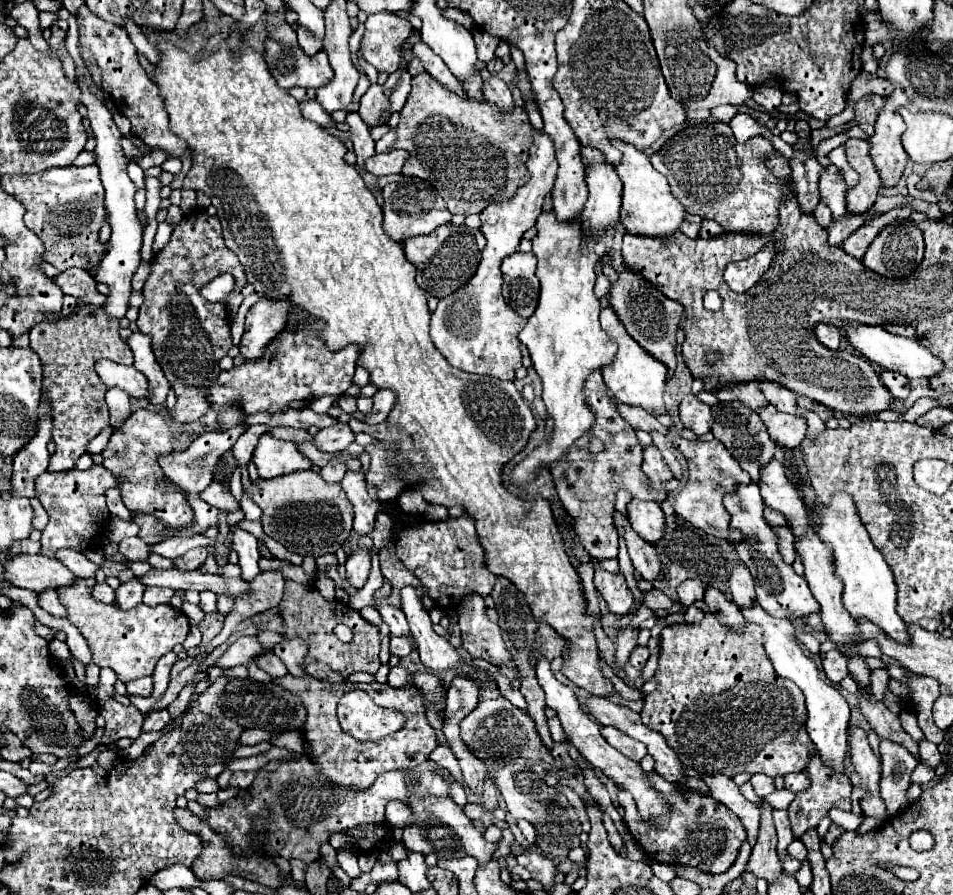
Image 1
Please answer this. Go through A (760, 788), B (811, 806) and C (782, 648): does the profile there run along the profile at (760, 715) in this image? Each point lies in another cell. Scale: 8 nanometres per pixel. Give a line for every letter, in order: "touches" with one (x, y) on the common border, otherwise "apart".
A: touches (764, 774)
B: touches (809, 760)
C: touches (787, 679)

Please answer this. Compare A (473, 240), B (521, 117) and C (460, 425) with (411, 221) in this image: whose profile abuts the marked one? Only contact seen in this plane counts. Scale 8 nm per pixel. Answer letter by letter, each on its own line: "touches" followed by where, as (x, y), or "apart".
A: touches (428, 233)
B: touches (434, 188)
C: touches (385, 232)

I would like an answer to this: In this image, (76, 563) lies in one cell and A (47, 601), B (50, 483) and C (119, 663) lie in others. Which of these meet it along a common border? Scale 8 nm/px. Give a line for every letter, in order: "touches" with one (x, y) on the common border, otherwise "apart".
A: apart
B: touches (67, 548)
C: touches (84, 577)

